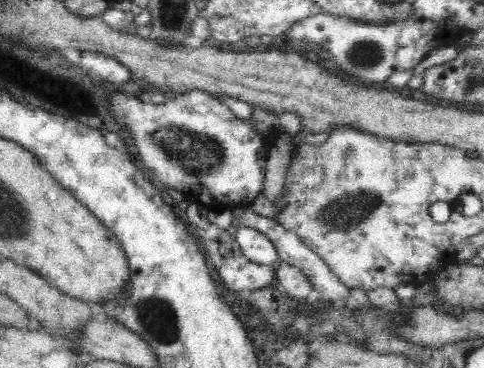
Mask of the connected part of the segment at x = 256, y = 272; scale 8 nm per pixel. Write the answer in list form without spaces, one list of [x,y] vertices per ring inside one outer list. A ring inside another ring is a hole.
[[[200,203],[192,204],[187,207],[186,217],[190,221],[190,225],[196,229],[198,237],[201,239],[208,259],[218,271],[225,288],[233,291],[242,292],[245,290],[258,290],[266,286],[275,284],[275,267],[276,264],[262,265],[260,263],[252,263],[243,253],[235,236],[231,235],[228,230],[220,229],[216,224],[208,220],[209,208]]]

